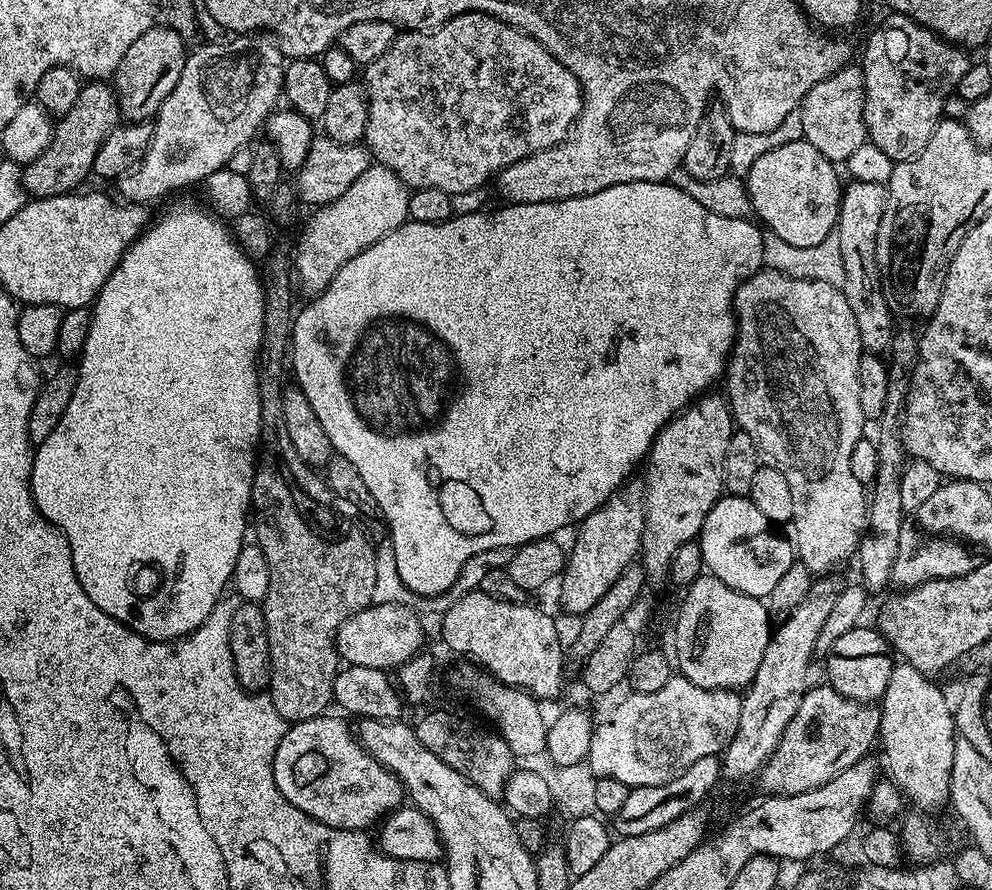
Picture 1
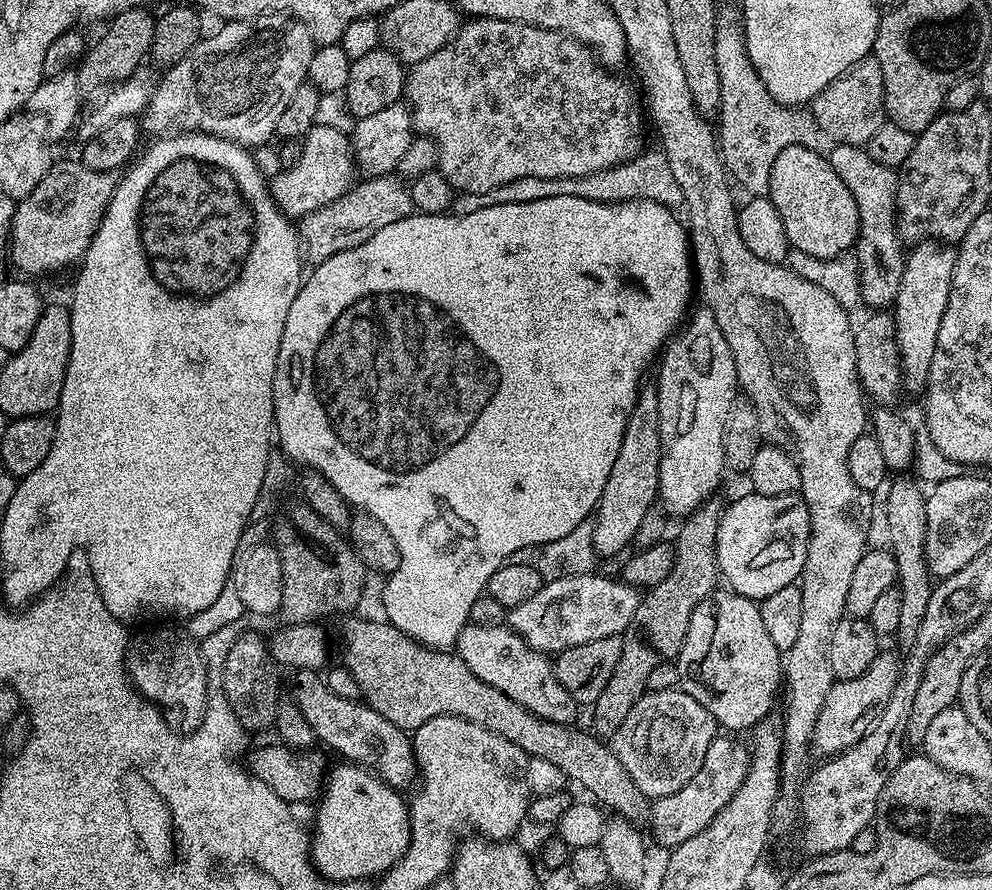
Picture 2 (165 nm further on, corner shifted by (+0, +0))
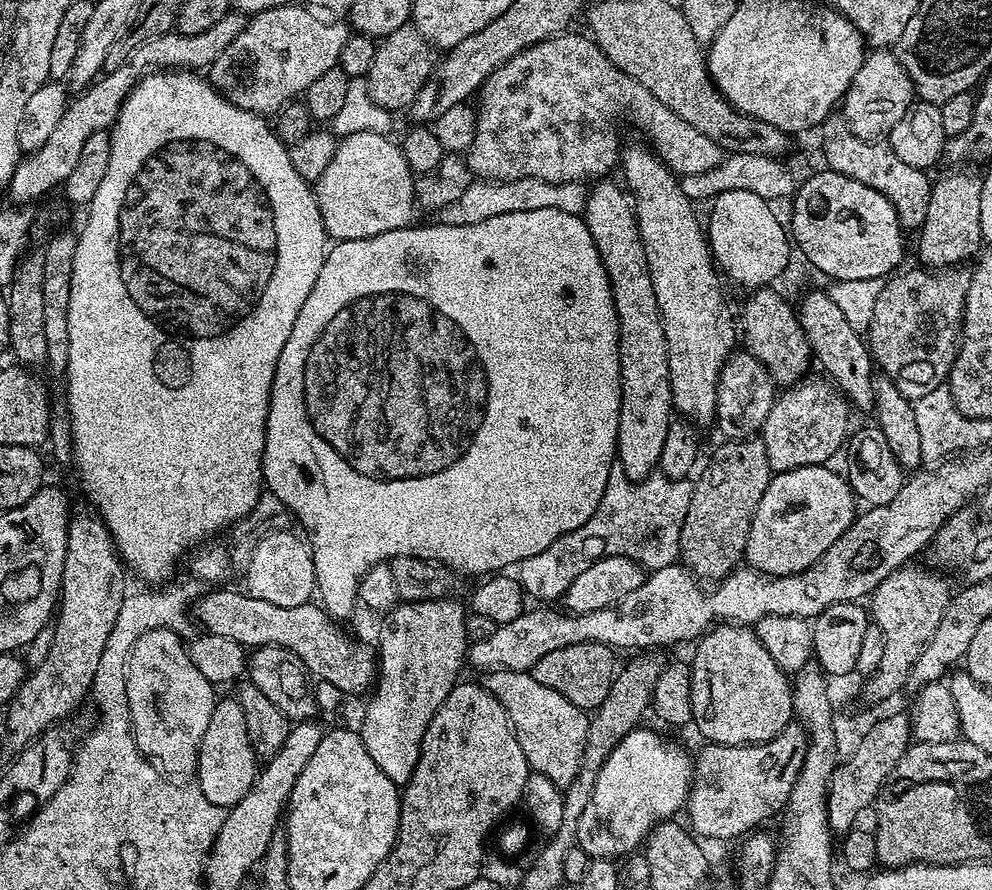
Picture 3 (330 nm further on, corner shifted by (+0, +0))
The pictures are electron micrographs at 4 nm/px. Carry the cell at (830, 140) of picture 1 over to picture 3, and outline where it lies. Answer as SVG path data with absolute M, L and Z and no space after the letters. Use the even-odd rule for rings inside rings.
M878 48L865 55L858 74L854 74L854 82L850 82L842 101L842 119L858 138L876 140L901 120L912 103L914 89L902 62L898 62L895 51Z

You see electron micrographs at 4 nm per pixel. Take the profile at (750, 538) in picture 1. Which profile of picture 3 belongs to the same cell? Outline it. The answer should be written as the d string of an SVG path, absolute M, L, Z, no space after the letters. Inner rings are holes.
M815 464L802 466L789 472L777 472L766 486L766 494L762 494L762 502L758 502L758 510L754 510L754 518L750 522L750 538L746 538L744 560L747 567L763 572L766 576L789 576L805 572L810 565L818 562L842 534L851 526L858 515L858 501L852 494L847 479L840 476L832 466Z

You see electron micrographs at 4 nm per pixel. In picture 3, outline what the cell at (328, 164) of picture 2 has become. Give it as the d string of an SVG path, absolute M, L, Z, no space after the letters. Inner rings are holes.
M354 133L343 137L336 145L336 153L321 176L315 180L314 191L320 213L324 219L325 233L333 241L361 240L390 230L409 227L418 213L416 182L412 167L406 162L399 143L382 133Z

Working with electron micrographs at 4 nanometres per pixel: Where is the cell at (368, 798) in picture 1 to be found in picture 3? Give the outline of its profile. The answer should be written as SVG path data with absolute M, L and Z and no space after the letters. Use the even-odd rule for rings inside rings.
M217 699L214 714L210 714L210 723L206 726L206 734L202 734L194 773L195 783L202 790L202 794L206 794L210 802L214 802L214 806L227 810L252 789L257 775L258 757L246 734L246 718L242 718L239 699Z

